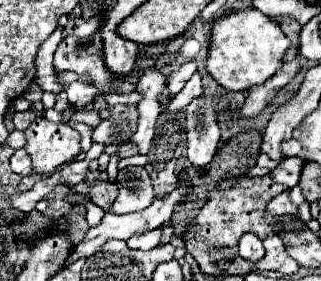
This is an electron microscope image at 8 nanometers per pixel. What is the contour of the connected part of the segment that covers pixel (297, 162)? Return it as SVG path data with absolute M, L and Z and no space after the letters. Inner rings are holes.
M285 158L273 172L271 178L277 180L279 184L285 184L287 188L293 188L299 184L299 176L303 170L305 160L303 158Z

